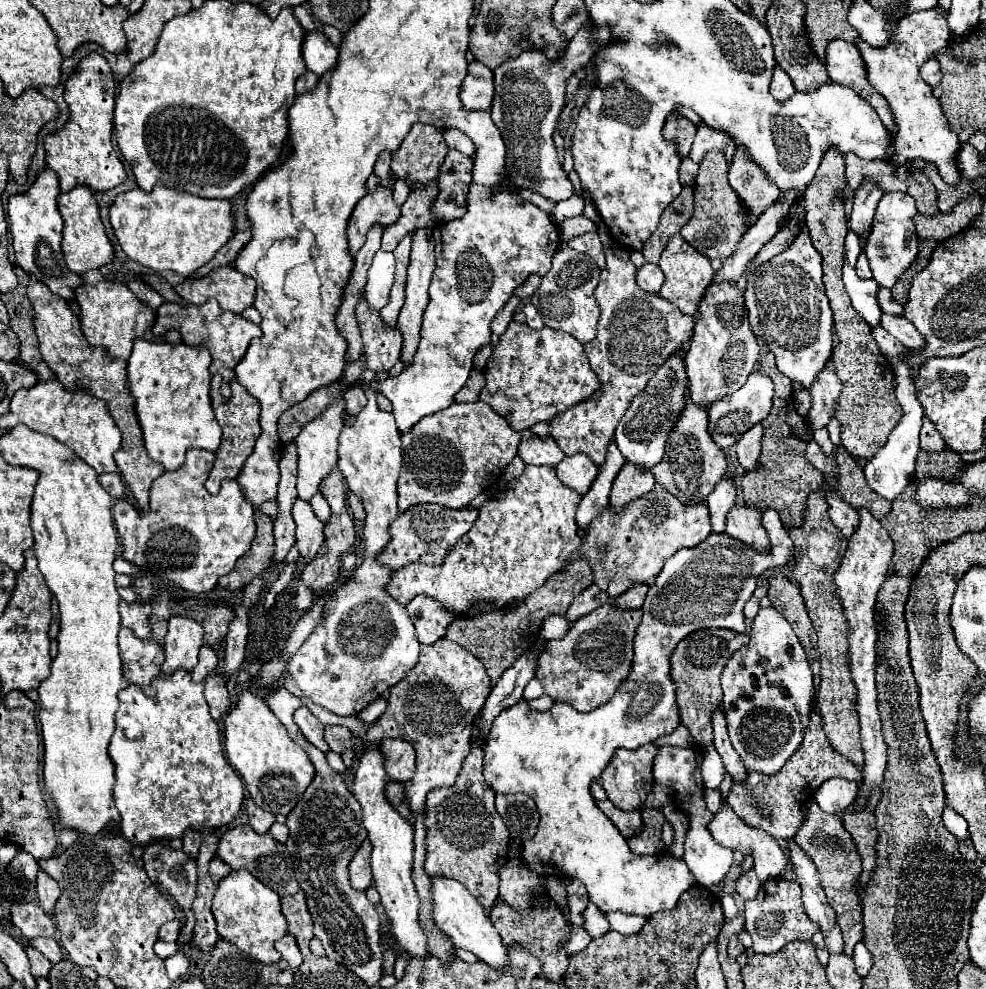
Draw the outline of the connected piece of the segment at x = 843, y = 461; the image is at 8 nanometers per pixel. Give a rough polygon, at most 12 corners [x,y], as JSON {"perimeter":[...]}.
{"perimeter":[[835,447],[841,477],[837,491],[855,509],[867,507],[877,519],[891,503],[869,487],[859,461]]}

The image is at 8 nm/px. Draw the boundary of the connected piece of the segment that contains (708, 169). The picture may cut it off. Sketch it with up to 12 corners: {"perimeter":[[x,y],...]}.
{"perimeter":[[709,151],[693,185],[695,211],[681,237],[725,259],[745,233],[745,209]]}

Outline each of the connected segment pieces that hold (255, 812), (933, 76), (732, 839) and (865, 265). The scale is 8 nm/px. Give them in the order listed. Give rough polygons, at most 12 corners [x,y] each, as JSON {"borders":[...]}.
{"borders":[[[245,801],[249,825],[255,833],[267,833],[275,815]],[[935,59],[921,67],[923,77],[931,87],[941,83],[941,69]],[[729,803],[709,823],[713,839],[753,857],[761,883],[789,863],[777,839],[743,823]],[[861,251],[855,271],[861,279],[871,279],[869,261]]]}

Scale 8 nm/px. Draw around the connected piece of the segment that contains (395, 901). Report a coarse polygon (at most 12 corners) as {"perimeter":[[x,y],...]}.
{"perimeter":[[373,745],[353,795],[373,845],[373,887],[411,959],[429,959],[411,879],[413,825],[387,803]]}

